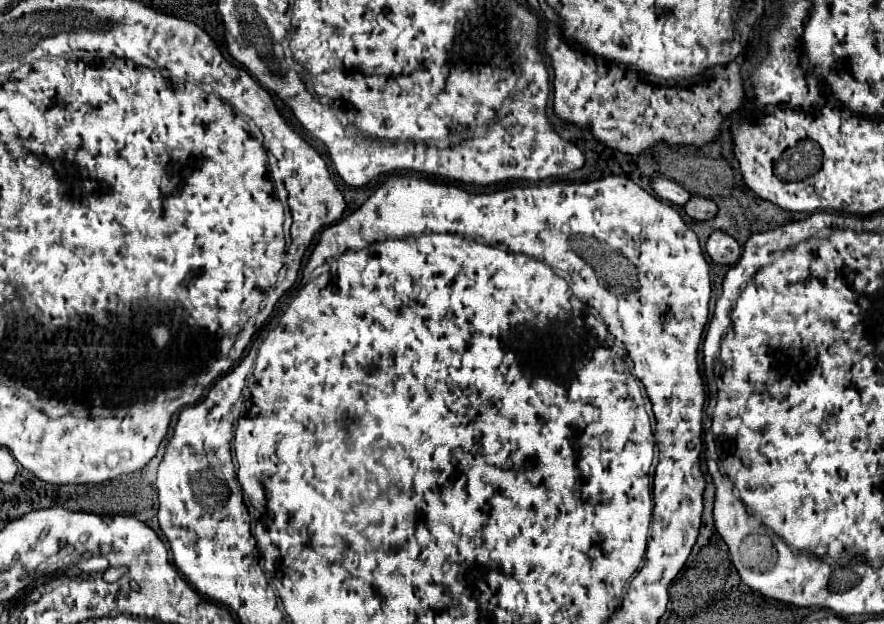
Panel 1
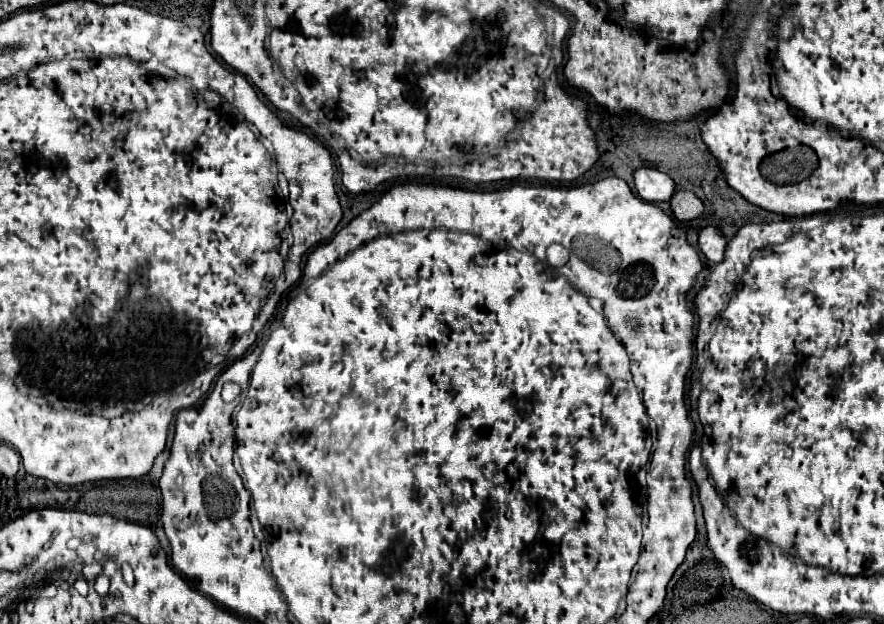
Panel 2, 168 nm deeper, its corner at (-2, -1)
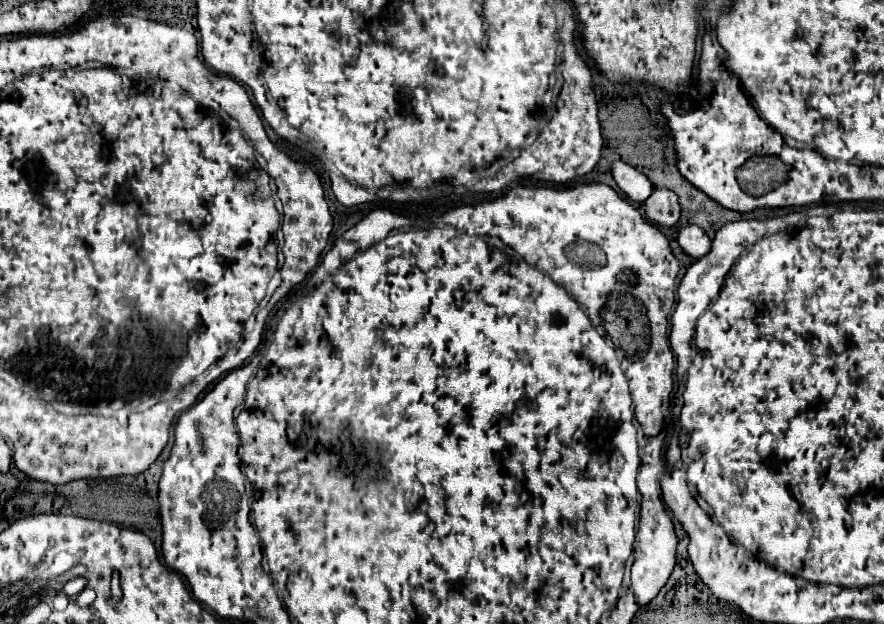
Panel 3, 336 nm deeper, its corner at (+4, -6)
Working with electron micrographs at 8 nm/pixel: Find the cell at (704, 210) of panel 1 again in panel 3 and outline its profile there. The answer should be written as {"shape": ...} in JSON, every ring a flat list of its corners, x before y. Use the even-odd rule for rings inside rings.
{"shape":[[655,190,645,200,645,214,655,224,673,226,681,216,677,194,671,190]]}

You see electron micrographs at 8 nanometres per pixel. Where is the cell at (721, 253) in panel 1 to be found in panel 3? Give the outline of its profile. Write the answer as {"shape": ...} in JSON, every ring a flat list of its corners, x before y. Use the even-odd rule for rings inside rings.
{"shape":[[687,226,687,228,681,228,681,232,679,232,679,244,689,256,701,258,701,256,709,254,711,238,705,232,701,232,701,228]]}

